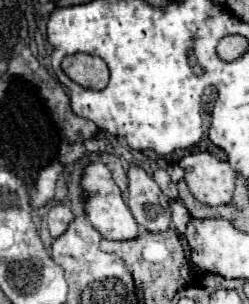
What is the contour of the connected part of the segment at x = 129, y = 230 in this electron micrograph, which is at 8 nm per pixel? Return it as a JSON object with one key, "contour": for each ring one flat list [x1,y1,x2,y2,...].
{"contour":[[102,162,86,164,82,178,80,178,80,186,82,186,86,218,102,234,102,238,106,238,106,240,128,240,128,238,136,238,136,234,140,234,140,226,134,220,130,208,126,206,126,202,122,198,122,190,114,182,106,164,102,164]]}

